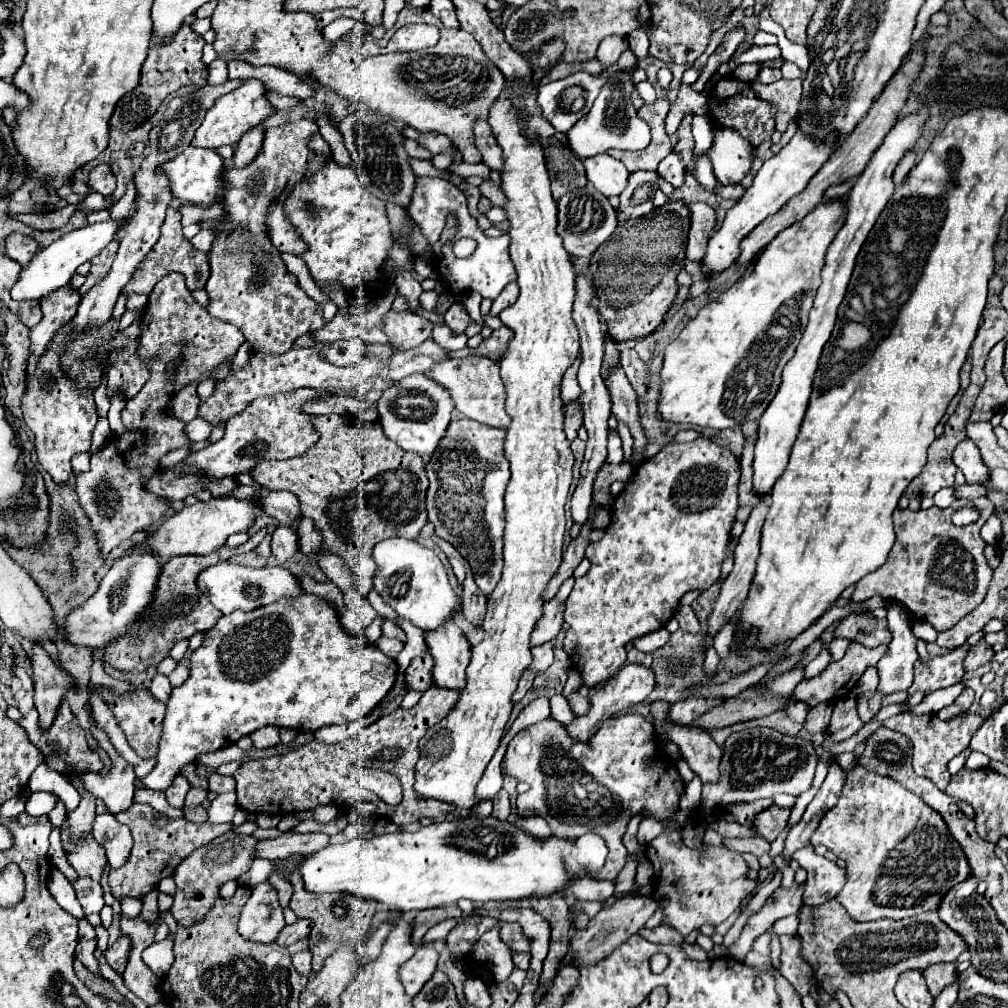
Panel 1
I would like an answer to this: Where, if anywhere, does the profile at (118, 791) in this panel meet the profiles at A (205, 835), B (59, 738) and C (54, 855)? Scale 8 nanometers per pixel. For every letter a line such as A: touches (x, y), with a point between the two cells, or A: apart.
A: touches (124, 809)
B: touches (92, 772)
C: apart

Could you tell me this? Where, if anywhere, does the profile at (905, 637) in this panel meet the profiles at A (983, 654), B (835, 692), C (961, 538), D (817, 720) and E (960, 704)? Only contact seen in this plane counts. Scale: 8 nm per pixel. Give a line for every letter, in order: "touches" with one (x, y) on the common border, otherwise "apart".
A: apart
B: touches (883, 656)
C: touches (905, 607)
D: apart
E: apart

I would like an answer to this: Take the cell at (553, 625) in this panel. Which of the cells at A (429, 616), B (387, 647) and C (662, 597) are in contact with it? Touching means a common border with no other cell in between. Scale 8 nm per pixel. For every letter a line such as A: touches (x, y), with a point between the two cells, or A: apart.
A: apart
B: apart
C: touches (565, 602)

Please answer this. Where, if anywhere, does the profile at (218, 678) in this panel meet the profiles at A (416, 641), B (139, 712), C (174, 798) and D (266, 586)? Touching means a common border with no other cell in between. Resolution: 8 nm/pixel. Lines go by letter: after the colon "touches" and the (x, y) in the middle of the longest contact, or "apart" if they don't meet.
A: touches (396, 665)
B: touches (162, 730)
C: touches (171, 783)
D: touches (264, 605)

